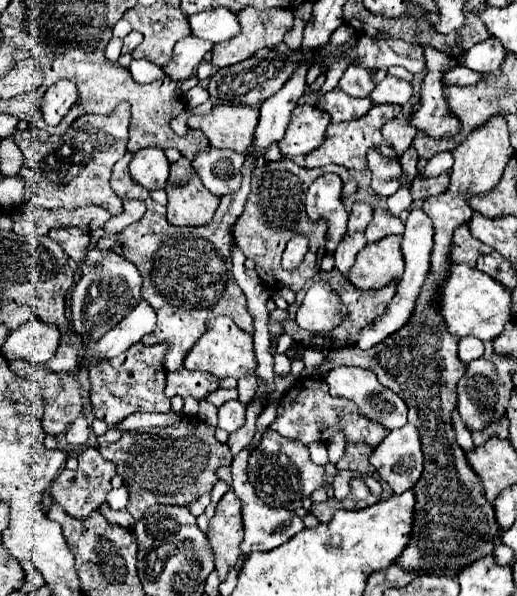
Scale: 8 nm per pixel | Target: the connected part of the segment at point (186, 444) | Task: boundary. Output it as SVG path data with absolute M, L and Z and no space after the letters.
M182 416L176 424L166 428L146 428L122 434L118 442L100 444L98 450L104 460L116 464L116 472L130 494L126 510L136 520L140 520L144 510L152 504L190 506L192 500L214 488L218 482L216 468L232 462L228 444L220 444L214 438L214 428L194 416Z

